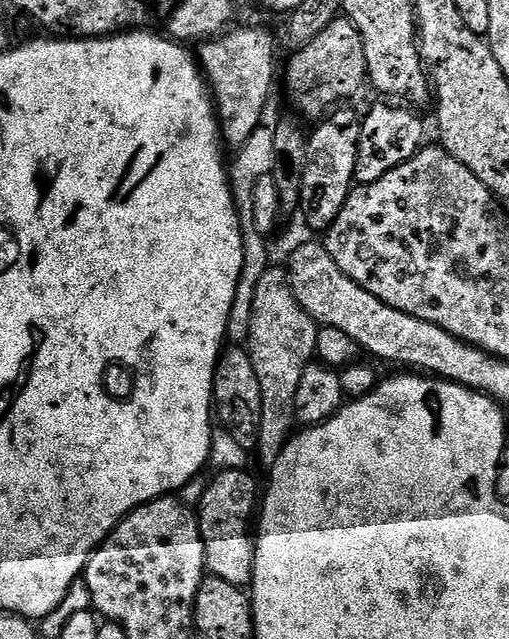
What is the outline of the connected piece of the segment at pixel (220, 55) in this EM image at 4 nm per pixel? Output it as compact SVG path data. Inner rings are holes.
M239 28L203 41L198 63L216 105L220 134L225 145L239 146L258 130L272 88L272 36L264 28Z

